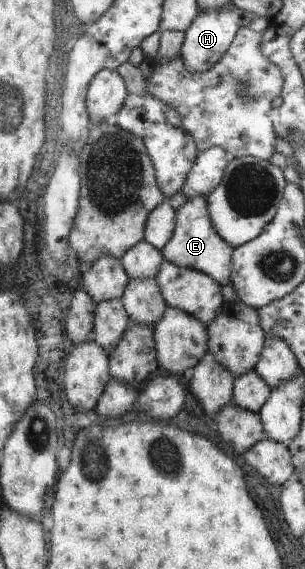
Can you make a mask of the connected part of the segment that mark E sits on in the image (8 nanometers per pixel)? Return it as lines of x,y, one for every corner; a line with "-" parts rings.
195,197
194,199
187,199
187,202
175,212
176,225
173,236
163,247
162,255
164,258
180,267
202,272
210,276
222,287
231,285
230,274
234,248
215,232
215,227
209,216
206,198

